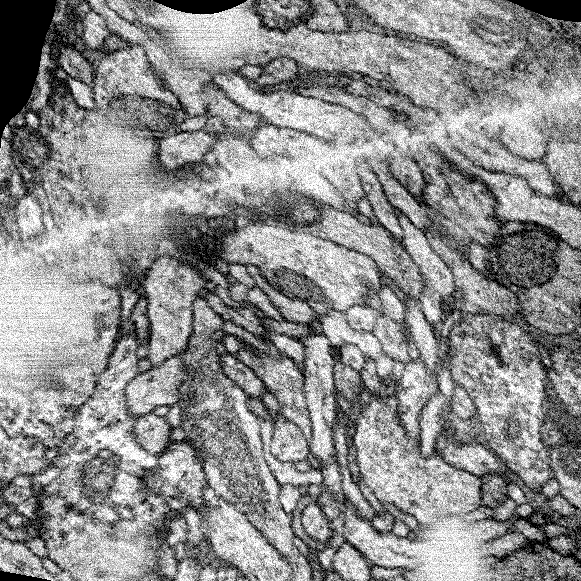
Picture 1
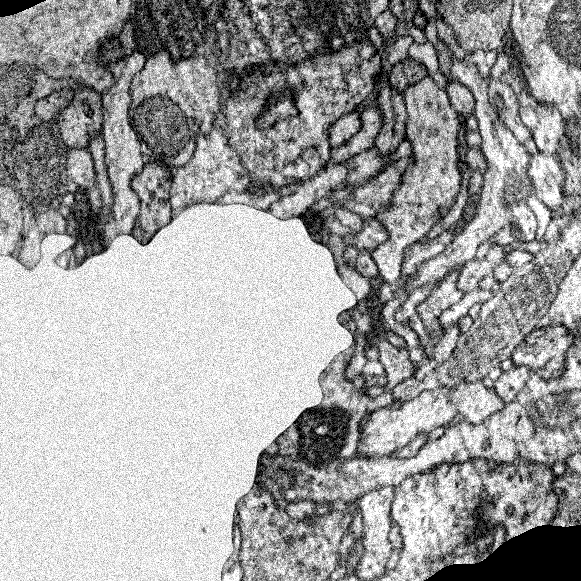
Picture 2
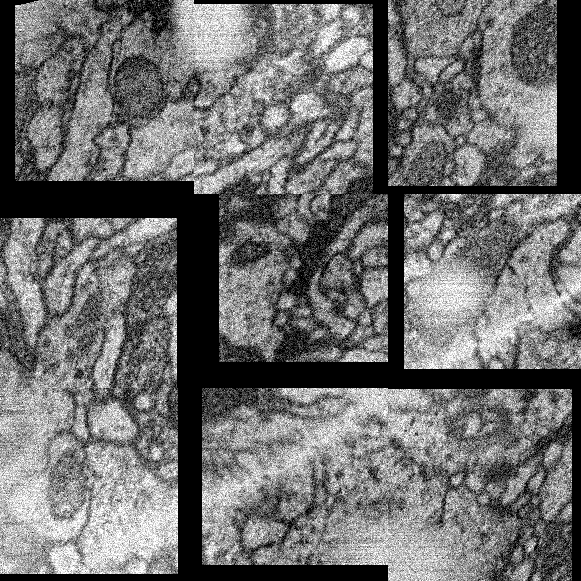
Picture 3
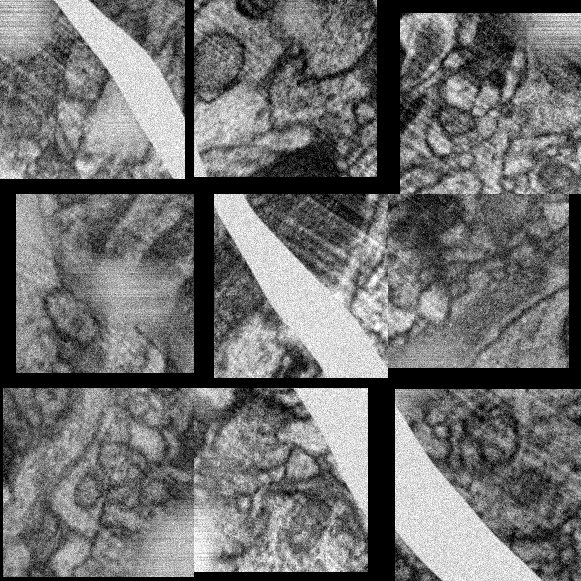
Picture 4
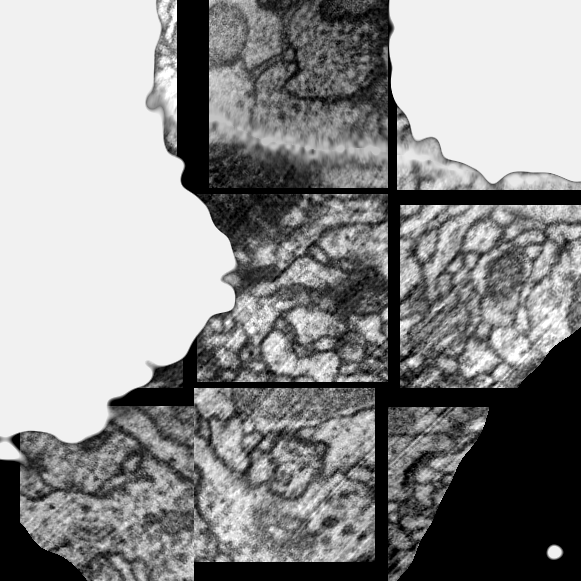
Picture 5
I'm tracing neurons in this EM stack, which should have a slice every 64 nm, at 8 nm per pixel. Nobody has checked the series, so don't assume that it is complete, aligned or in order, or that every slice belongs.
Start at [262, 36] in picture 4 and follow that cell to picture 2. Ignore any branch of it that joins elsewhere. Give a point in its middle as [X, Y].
[191, 84]

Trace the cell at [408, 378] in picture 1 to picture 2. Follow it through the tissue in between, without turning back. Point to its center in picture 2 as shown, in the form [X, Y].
[374, 196]

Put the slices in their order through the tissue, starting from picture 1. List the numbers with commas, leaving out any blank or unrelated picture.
1, 2, 3, 5, 4

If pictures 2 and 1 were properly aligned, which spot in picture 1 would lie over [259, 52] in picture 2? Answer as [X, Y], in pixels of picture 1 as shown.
[554, 373]

